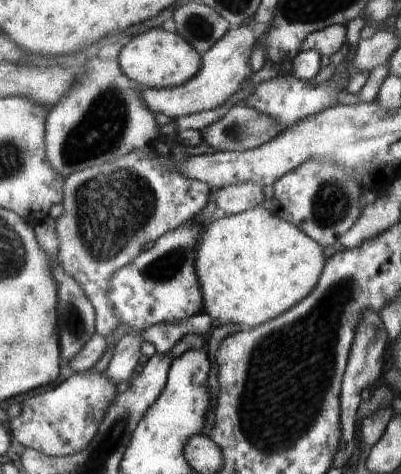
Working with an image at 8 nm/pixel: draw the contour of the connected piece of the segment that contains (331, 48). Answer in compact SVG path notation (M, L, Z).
M332 25L308 34L298 52L315 50L321 57L334 56L344 46L347 34L346 27L346 25Z

